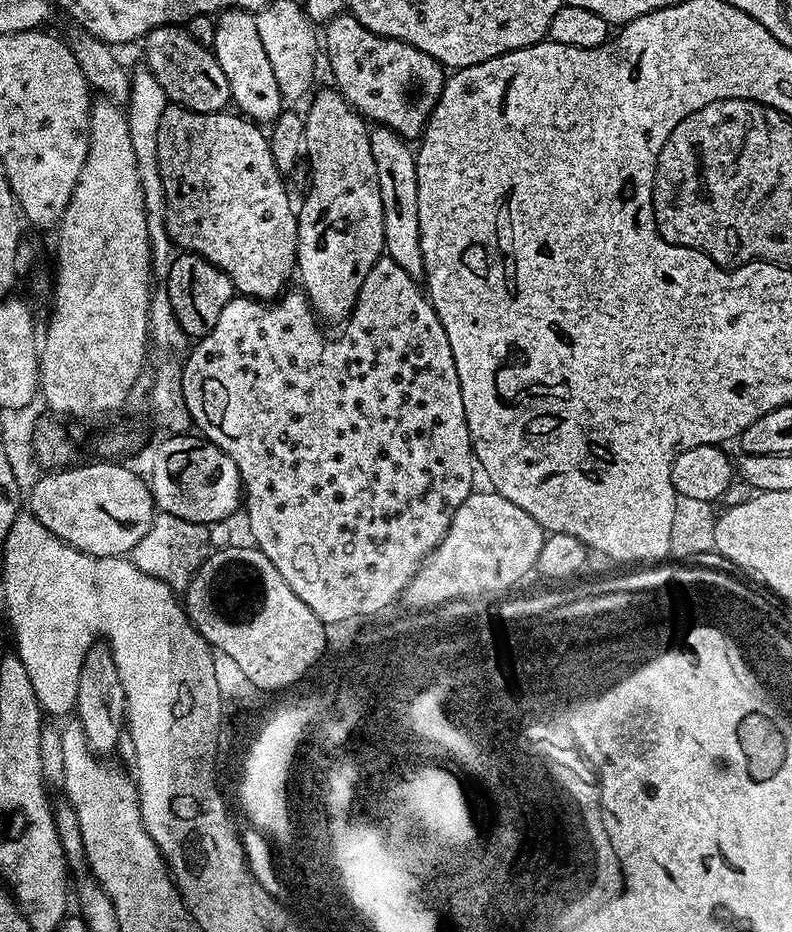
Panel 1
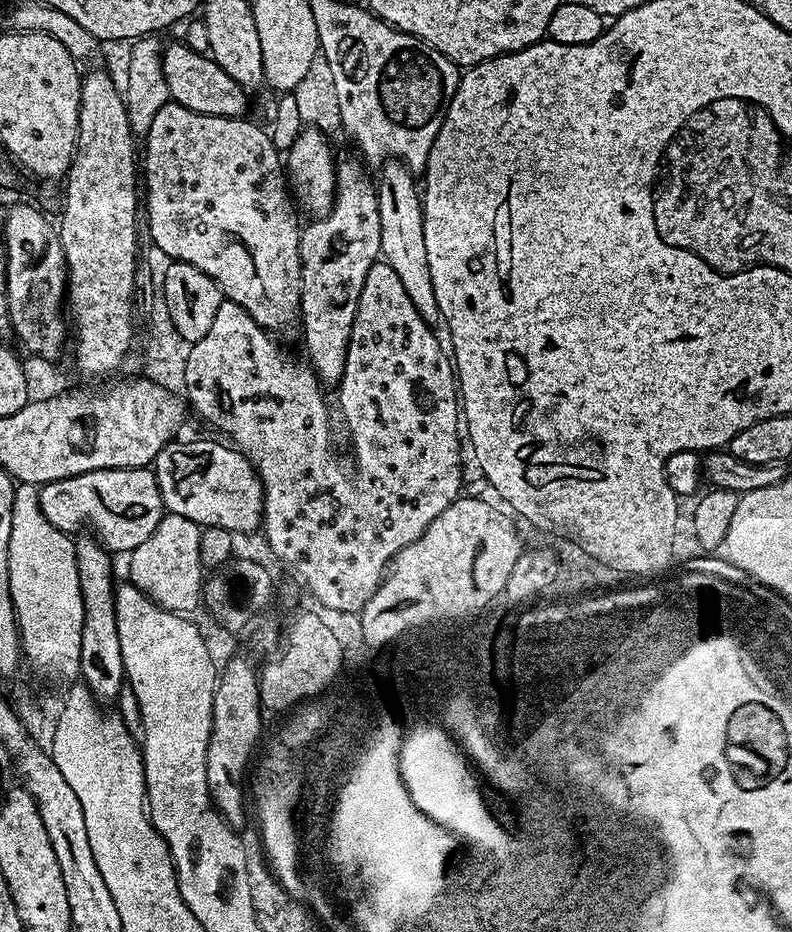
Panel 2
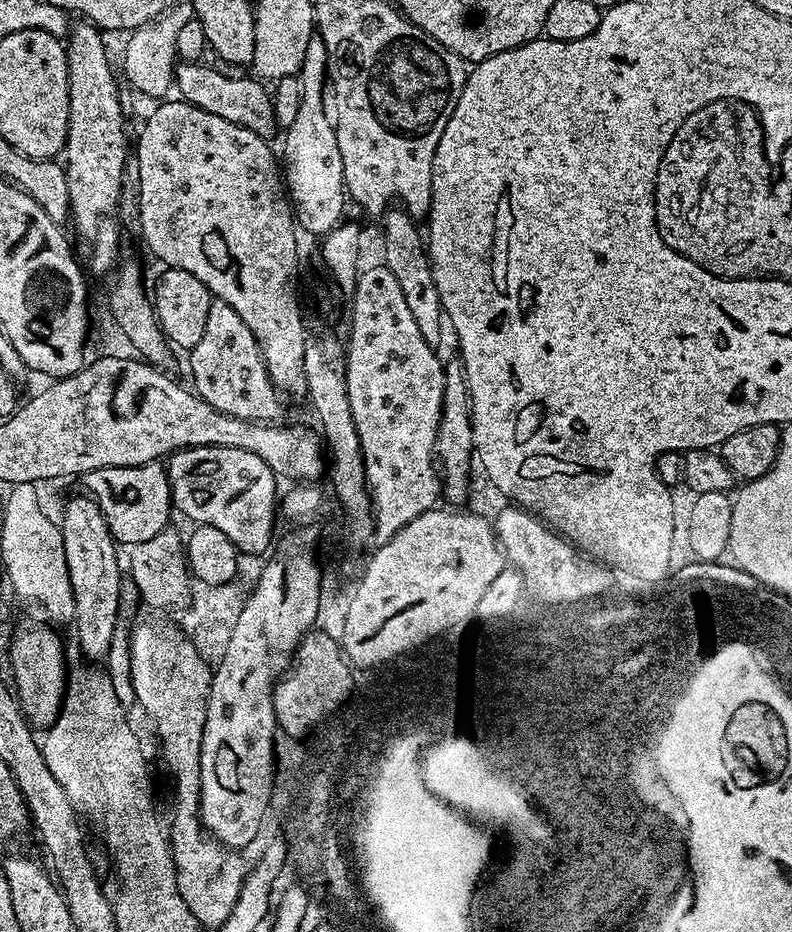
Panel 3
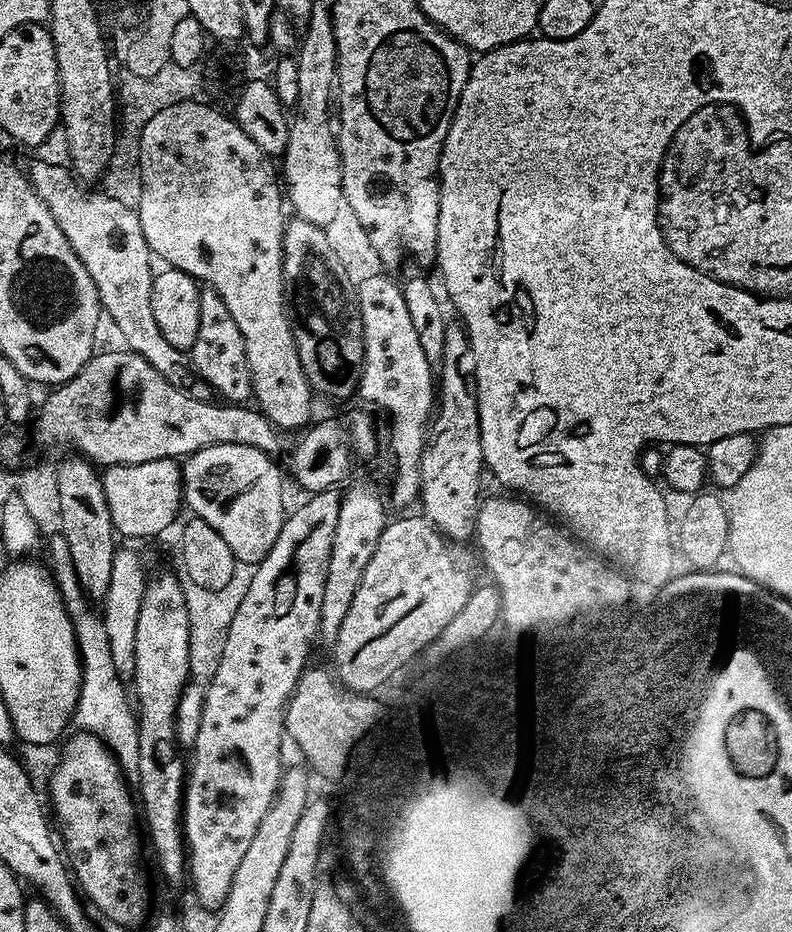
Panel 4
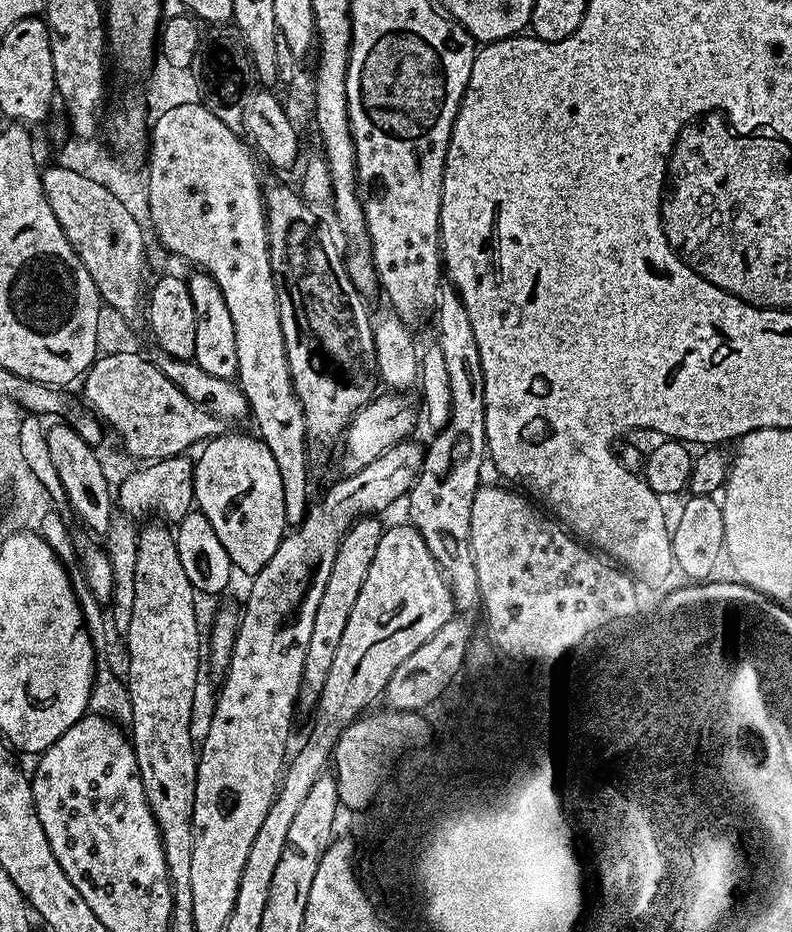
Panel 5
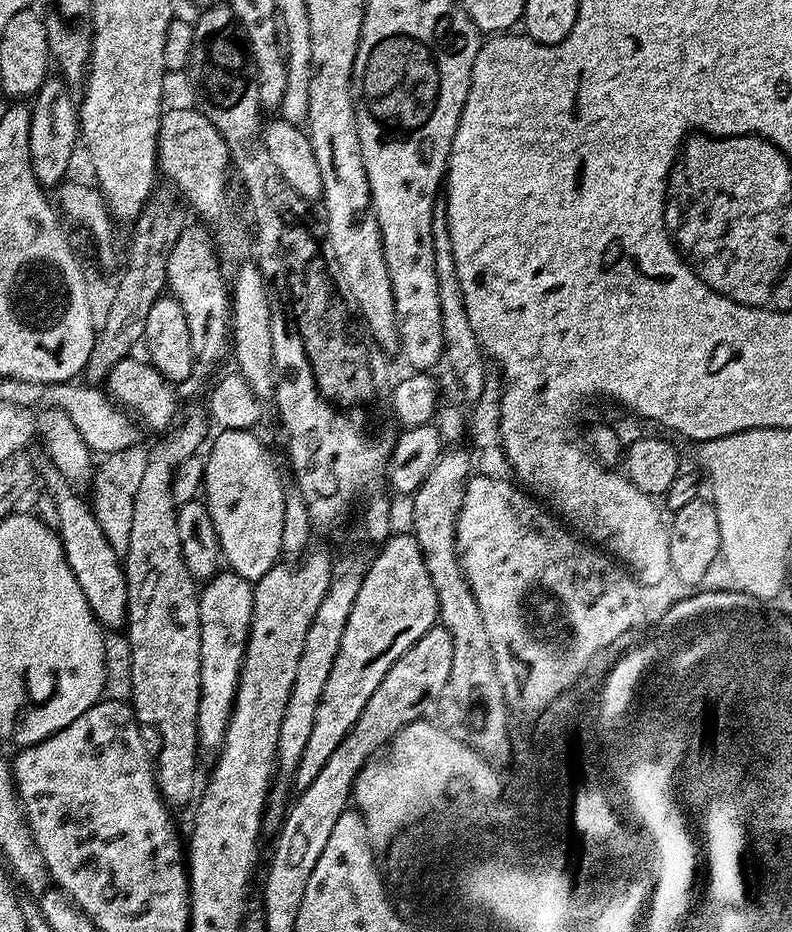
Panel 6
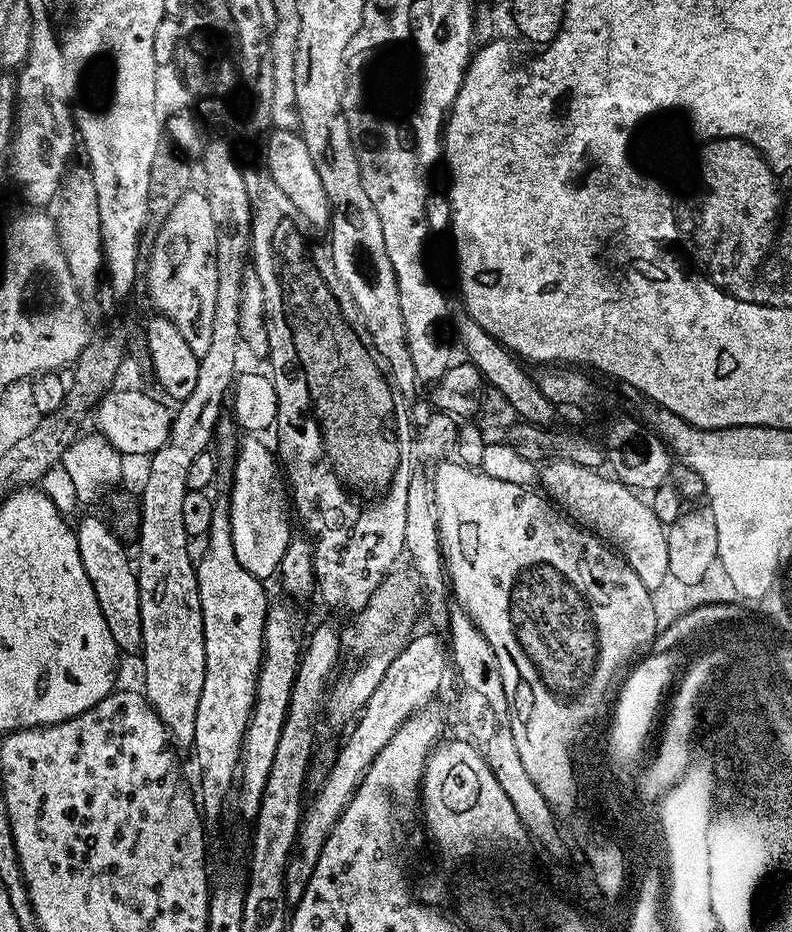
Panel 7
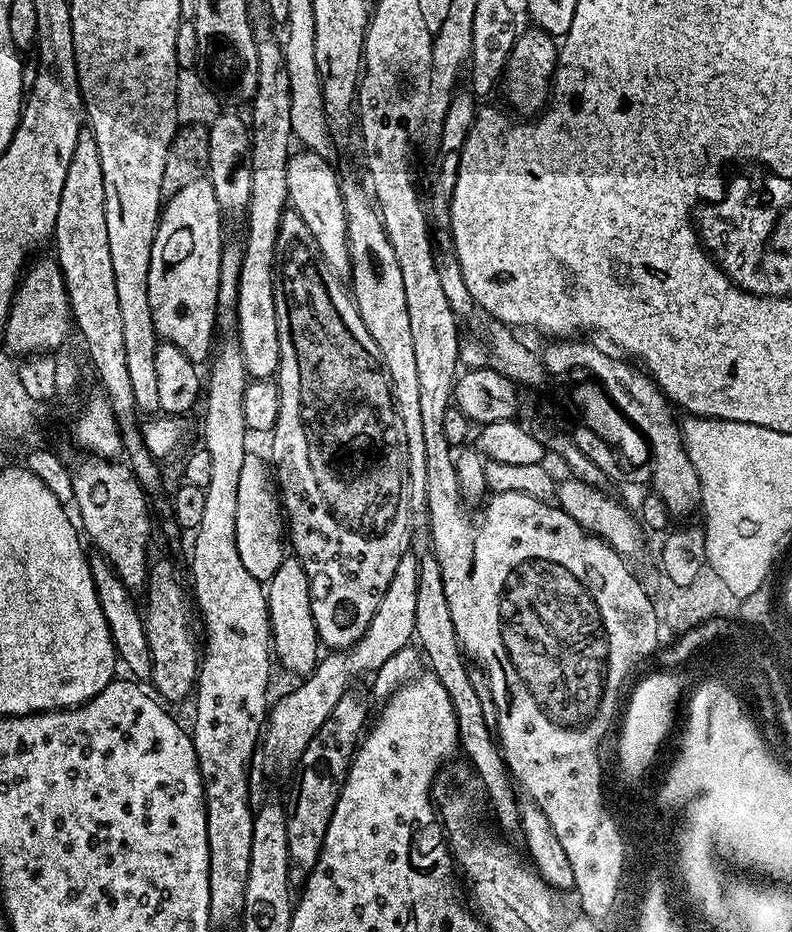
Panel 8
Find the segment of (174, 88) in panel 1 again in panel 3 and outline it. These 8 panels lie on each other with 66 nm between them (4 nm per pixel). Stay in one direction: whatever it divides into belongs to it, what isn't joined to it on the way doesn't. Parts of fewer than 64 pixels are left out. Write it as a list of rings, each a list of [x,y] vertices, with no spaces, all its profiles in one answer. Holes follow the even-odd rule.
[[[204,62],[185,63],[176,65],[174,88],[188,103],[206,110],[210,114],[218,114],[218,118],[226,118],[226,122],[240,124],[246,130],[254,130],[254,134],[272,138],[278,132],[275,120],[273,93],[259,79],[247,80],[244,76],[227,76],[216,68],[207,68]]]

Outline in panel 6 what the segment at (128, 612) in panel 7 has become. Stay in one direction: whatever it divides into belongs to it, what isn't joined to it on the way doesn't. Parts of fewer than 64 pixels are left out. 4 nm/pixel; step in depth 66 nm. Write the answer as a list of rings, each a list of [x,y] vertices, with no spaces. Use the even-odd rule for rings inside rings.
[[[52,463],[44,464],[44,484],[56,503],[55,531],[60,537],[66,562],[70,562],[70,570],[74,570],[74,578],[78,578],[78,586],[82,586],[82,594],[86,594],[86,602],[90,602],[90,610],[100,627],[123,629],[128,622],[128,583],[122,557],[116,553],[114,546],[102,534],[102,526],[98,526],[98,518],[91,510],[89,501],[76,496],[70,481],[63,476],[58,467]]]

